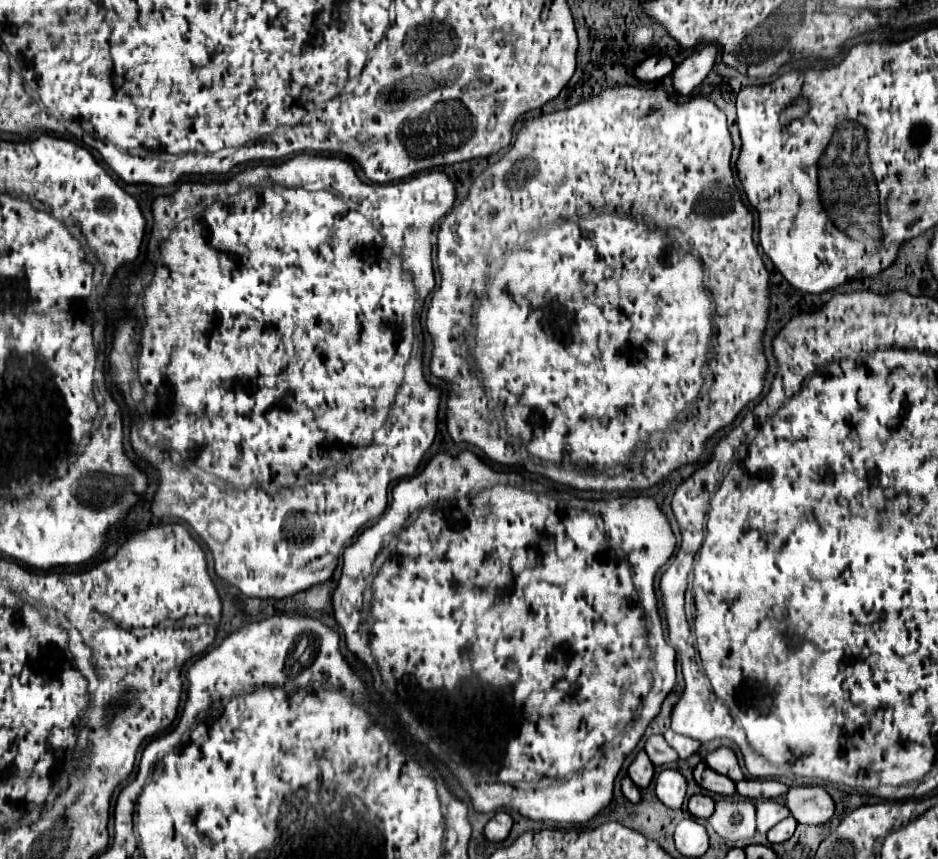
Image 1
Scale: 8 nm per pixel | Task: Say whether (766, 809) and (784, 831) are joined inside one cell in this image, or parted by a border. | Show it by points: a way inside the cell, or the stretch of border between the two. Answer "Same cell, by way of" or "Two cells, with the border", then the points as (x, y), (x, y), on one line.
Two cells, with the border (769, 844), (767, 838), (769, 830), (775, 824), (781, 823), (791, 815)

